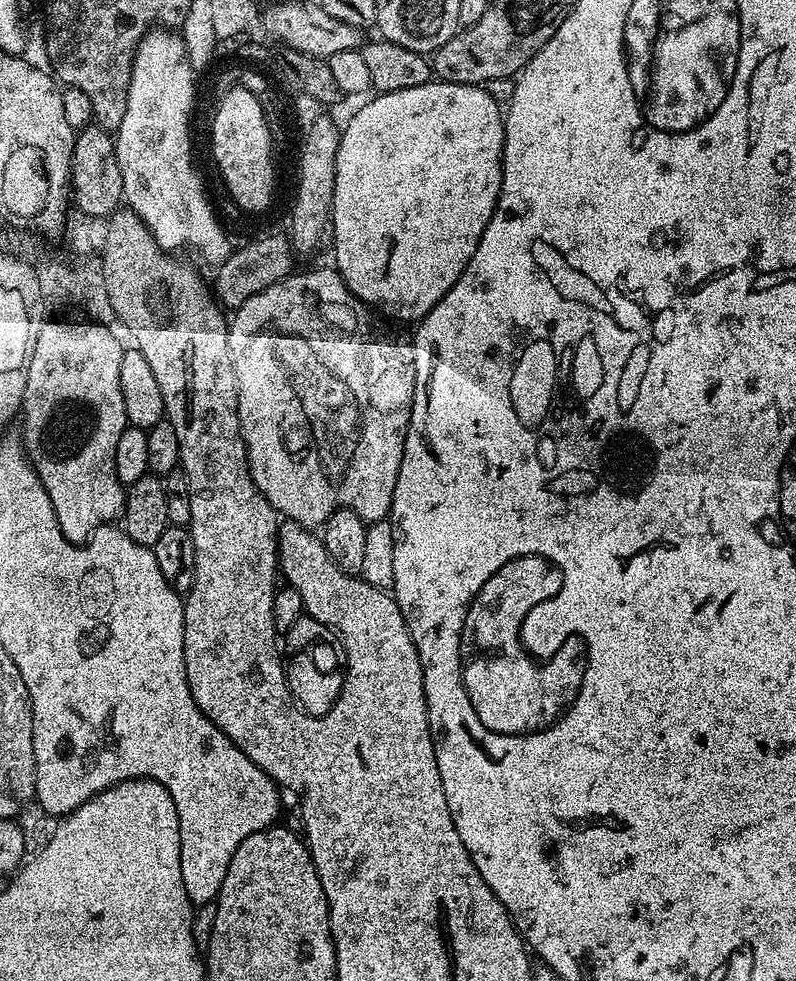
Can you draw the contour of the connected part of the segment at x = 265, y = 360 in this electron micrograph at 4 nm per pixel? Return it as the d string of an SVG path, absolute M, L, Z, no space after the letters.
M321 266L314 273L298 273L274 282L274 286L266 286L266 290L246 298L246 302L242 302L242 306L231 313L228 325L228 345L236 379L236 412L240 416L240 435L243 436L244 446L248 450L248 468L252 471L252 481L281 517L311 530L327 525L330 517L339 508L349 508L365 522L389 519L394 498L394 482L398 482L398 470L402 466L402 454L416 389L412 340L400 332L395 332L391 323L379 324L372 317L373 309L363 304L348 289L339 272L328 268Z

